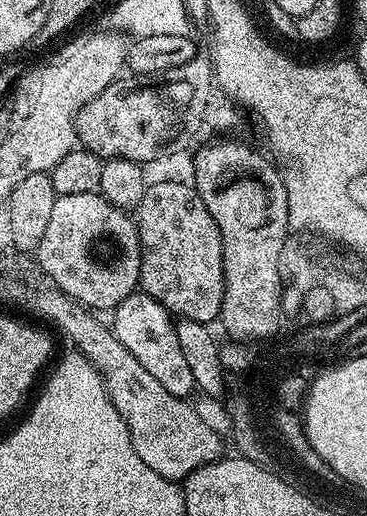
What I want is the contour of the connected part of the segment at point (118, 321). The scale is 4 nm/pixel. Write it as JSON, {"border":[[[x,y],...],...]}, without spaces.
{"border":[[[138,290],[123,298],[123,302],[119,302],[119,306],[112,309],[111,316],[113,336],[119,338],[119,342],[123,342],[127,350],[131,350],[131,354],[135,354],[137,361],[143,365],[143,370],[147,370],[147,374],[151,374],[151,378],[155,378],[155,382],[159,382],[159,386],[167,390],[167,394],[185,398],[190,395],[189,391],[194,391],[191,369],[187,366],[183,349],[179,346],[177,325],[174,317],[163,305]]]}

